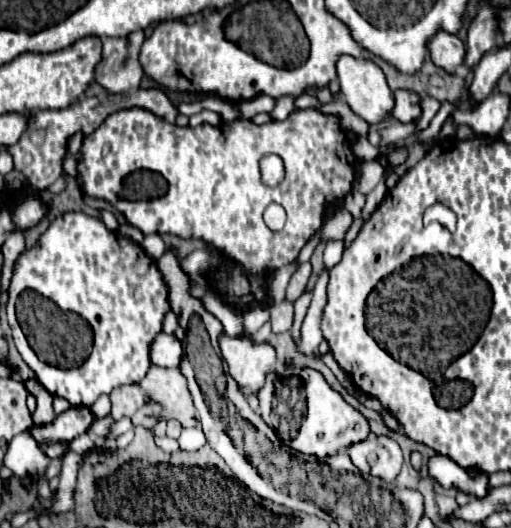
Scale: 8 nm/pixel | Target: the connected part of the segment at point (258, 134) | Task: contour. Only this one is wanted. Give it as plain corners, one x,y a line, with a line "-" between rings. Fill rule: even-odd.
125,108
105,118
103,126
83,140
83,160
79,162
79,174
83,178
83,190
95,198
111,202
129,224
143,234
175,234
181,238
197,238
215,250
223,252
229,260
235,260
251,276
269,274
285,264
291,264
301,248
321,230
327,208
335,202
343,204
355,182
357,162
351,142
345,140
341,120
335,114
325,116
313,108
293,110
283,122
267,122
257,126
251,120
225,122
223,126
201,124
197,128
181,128
169,124
145,108
-
265,154
279,154
285,162
285,182
277,188
269,188
259,180
259,158
-
277,202
287,212
287,224
281,232
271,232
263,222
263,210
267,204

